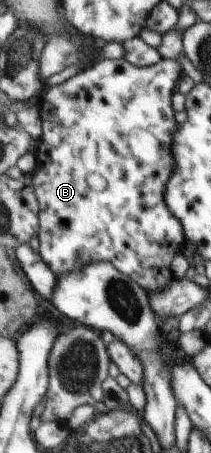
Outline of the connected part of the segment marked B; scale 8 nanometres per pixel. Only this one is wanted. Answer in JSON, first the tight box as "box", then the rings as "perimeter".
{"box":[32,56,188,294],"perimeter":[[[124,56],[122,59],[100,60],[94,68],[85,71],[80,70],[77,75],[59,85],[44,90],[41,94],[38,107],[43,116],[44,134],[42,140],[39,141],[40,145],[36,152],[39,163],[32,178],[32,185],[36,189],[42,208],[42,214],[40,214],[41,229],[38,236],[41,242],[39,251],[46,264],[56,272],[59,278],[66,276],[68,272],[82,270],[92,262],[113,262],[118,270],[130,275],[130,278],[135,278],[138,284],[142,284],[149,294],[166,290],[177,279],[174,270],[172,270],[172,264],[188,243],[188,236],[186,236],[186,226],[170,210],[170,206],[166,202],[166,188],[170,186],[170,180],[174,178],[173,166],[176,166],[176,158],[172,154],[172,146],[174,146],[174,136],[181,127],[176,122],[176,110],[174,110],[174,104],[172,104],[172,96],[177,92],[184,74],[184,66],[182,66],[179,59],[163,58],[160,64],[139,67],[132,64]]]}

